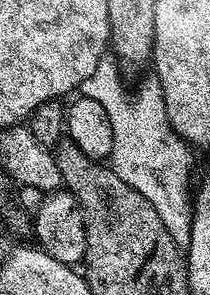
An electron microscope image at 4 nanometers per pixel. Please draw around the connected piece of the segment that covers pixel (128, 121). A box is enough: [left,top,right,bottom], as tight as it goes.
[78,55,192,235]

